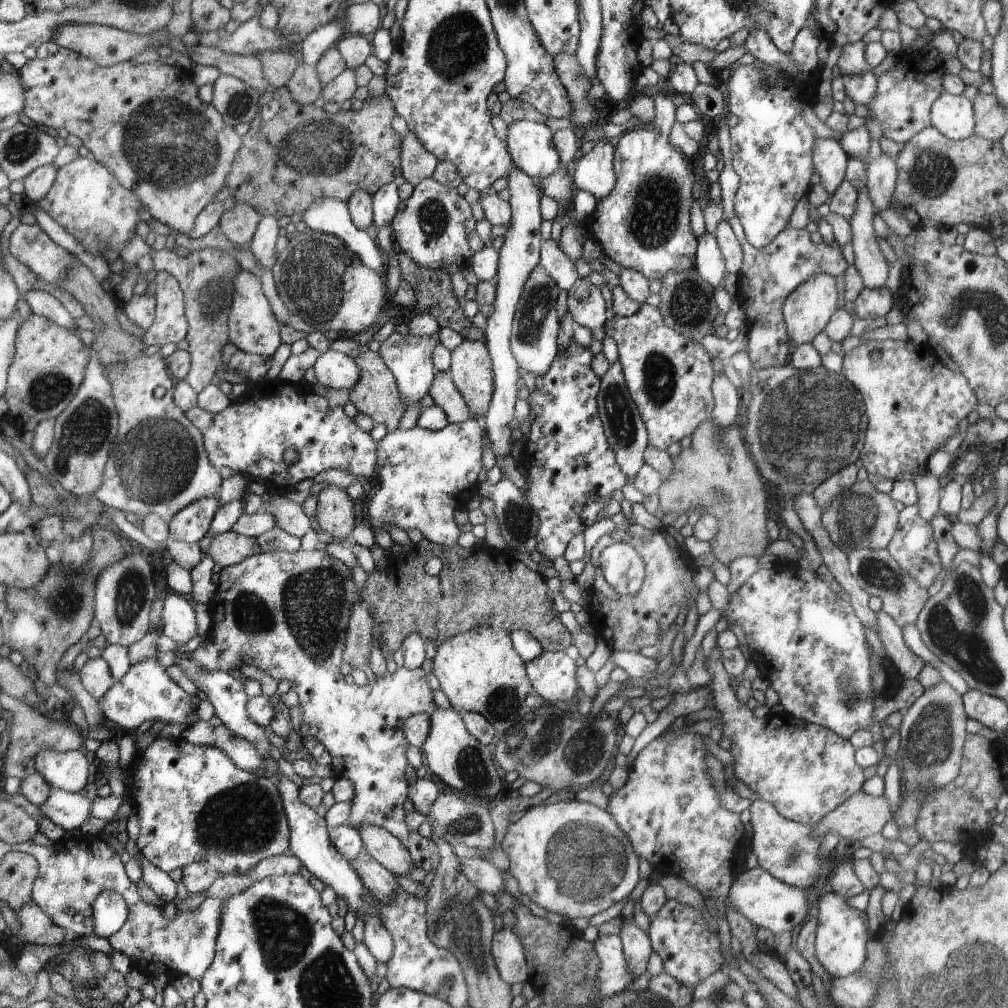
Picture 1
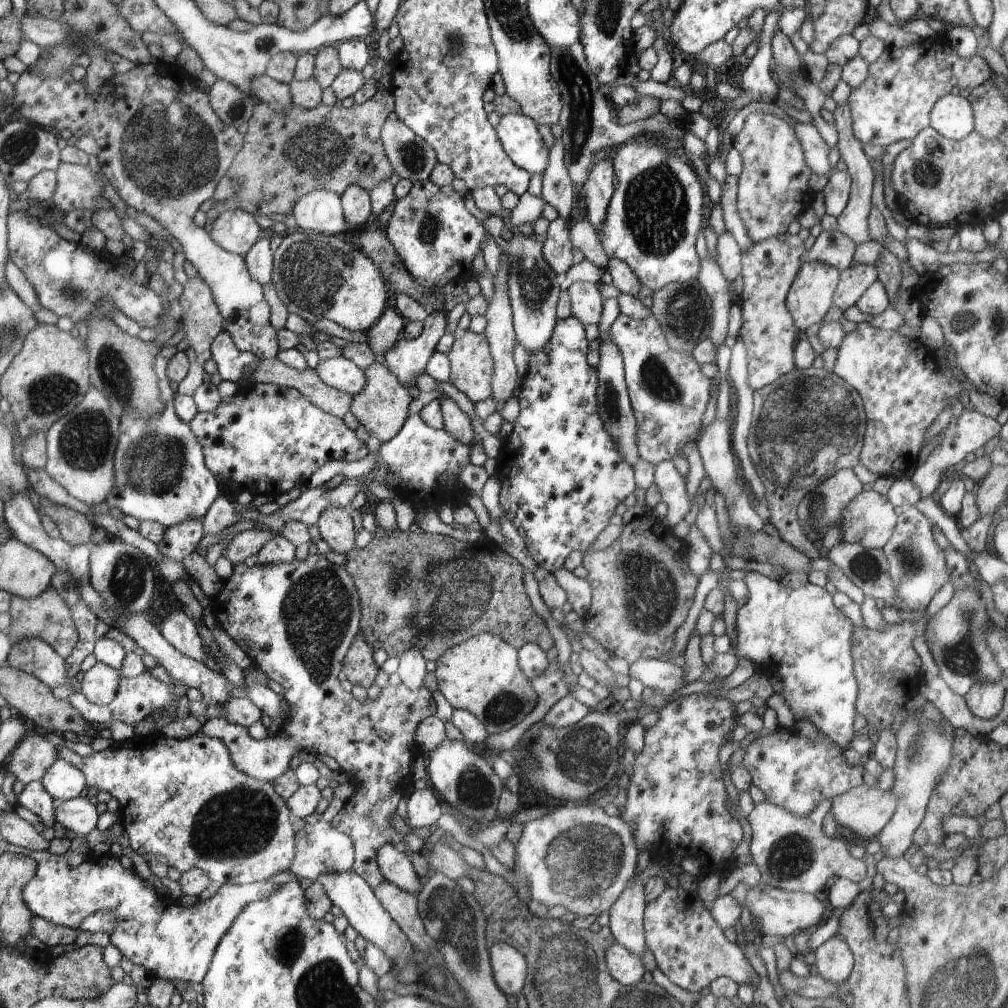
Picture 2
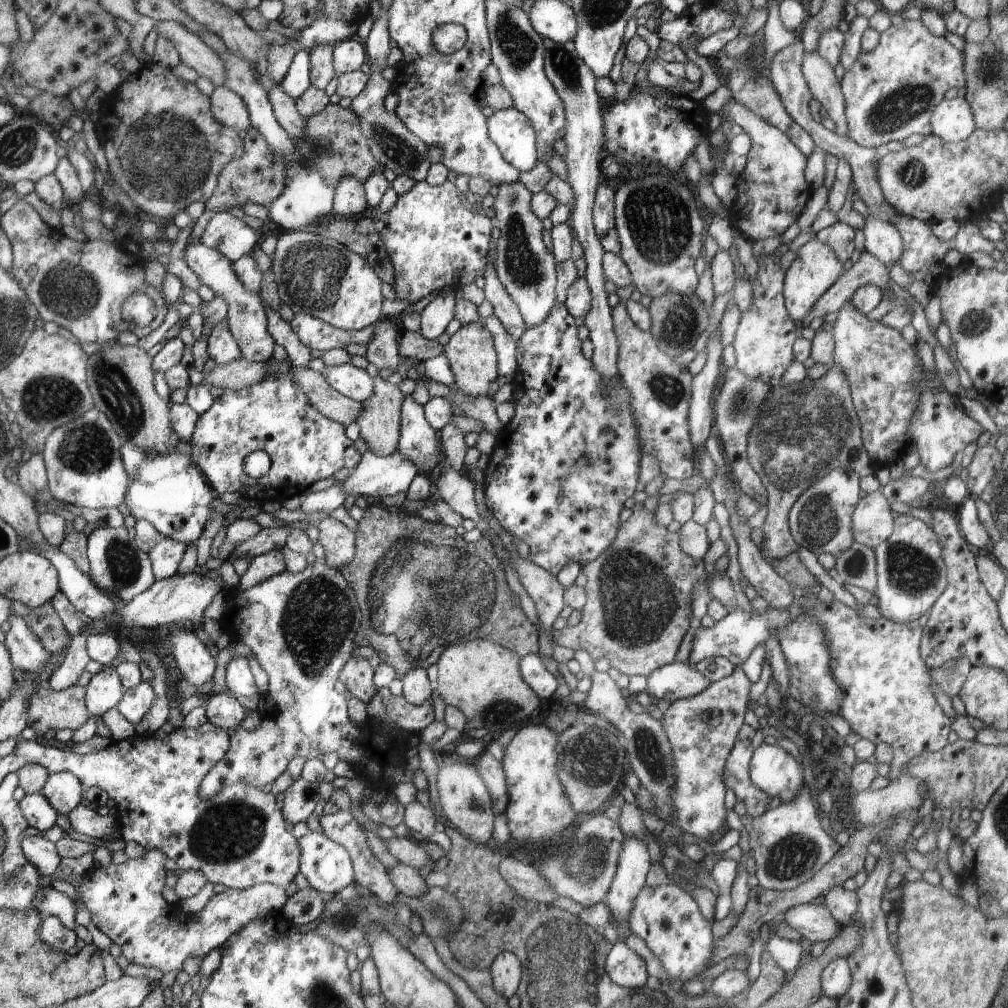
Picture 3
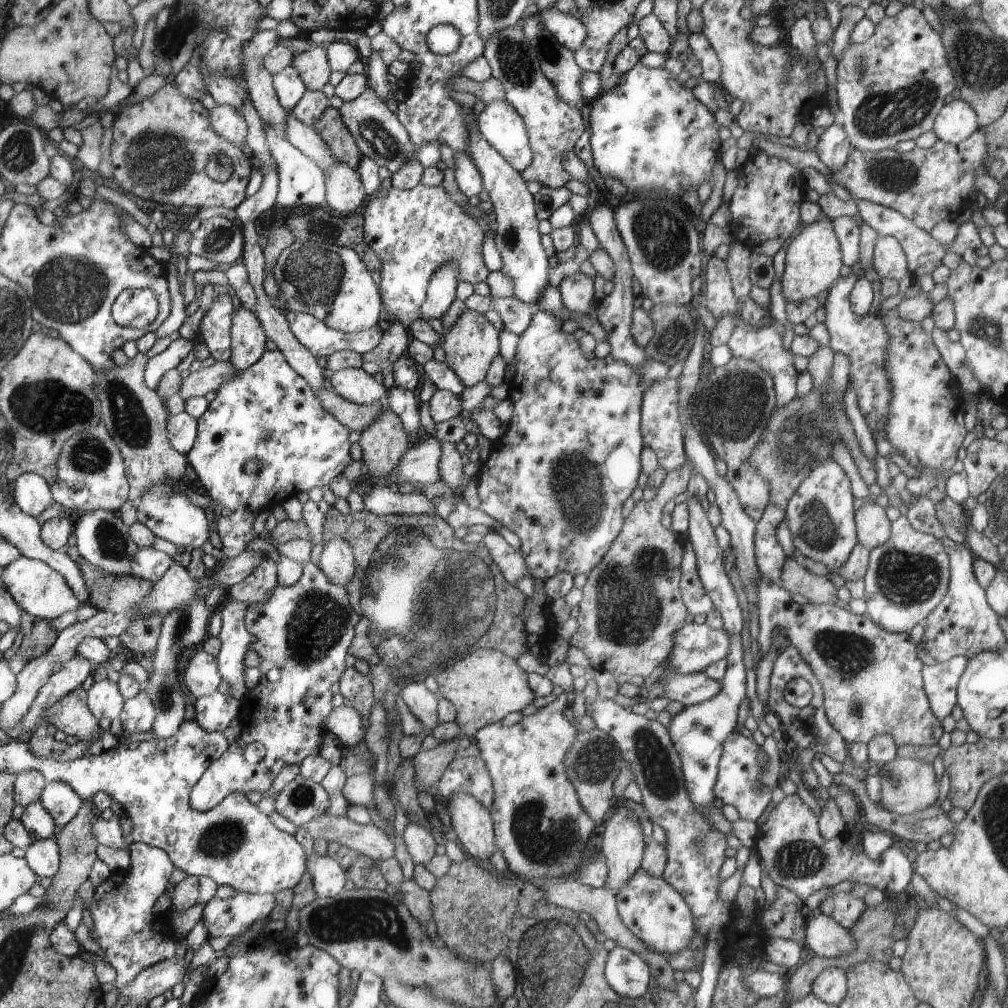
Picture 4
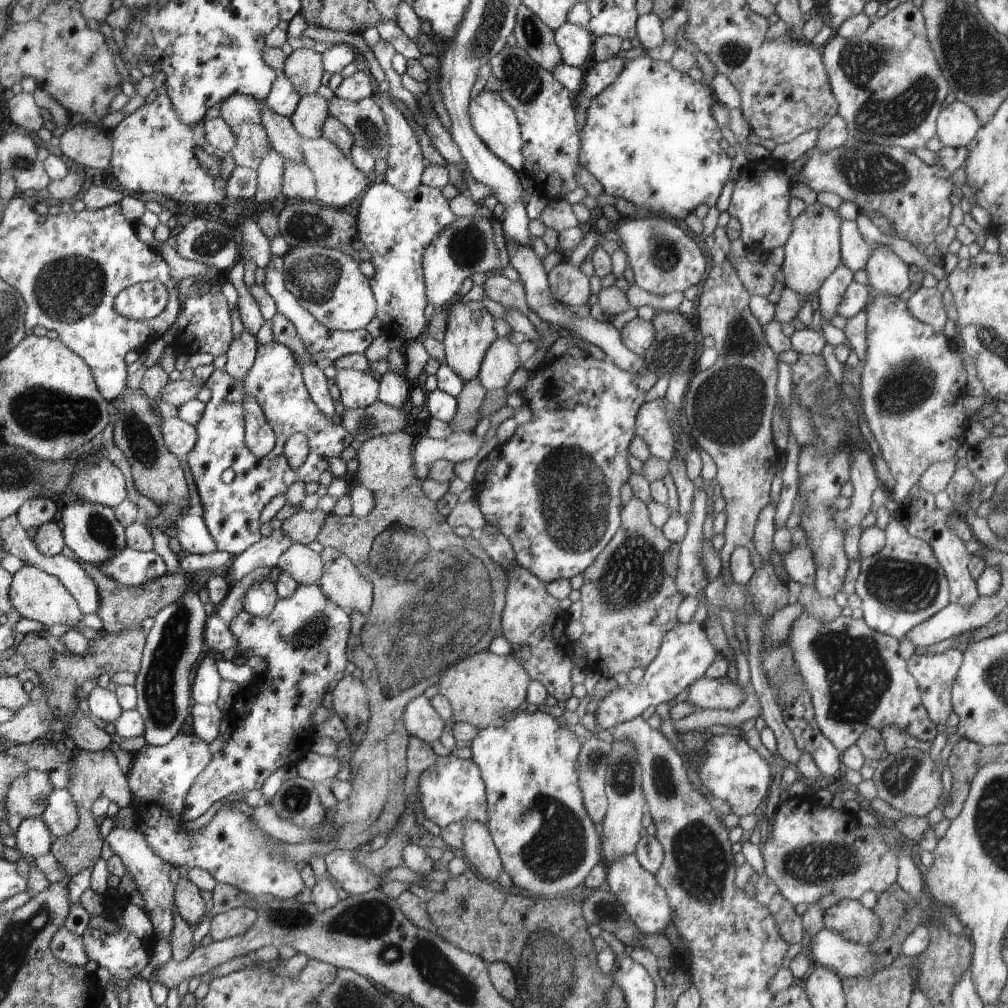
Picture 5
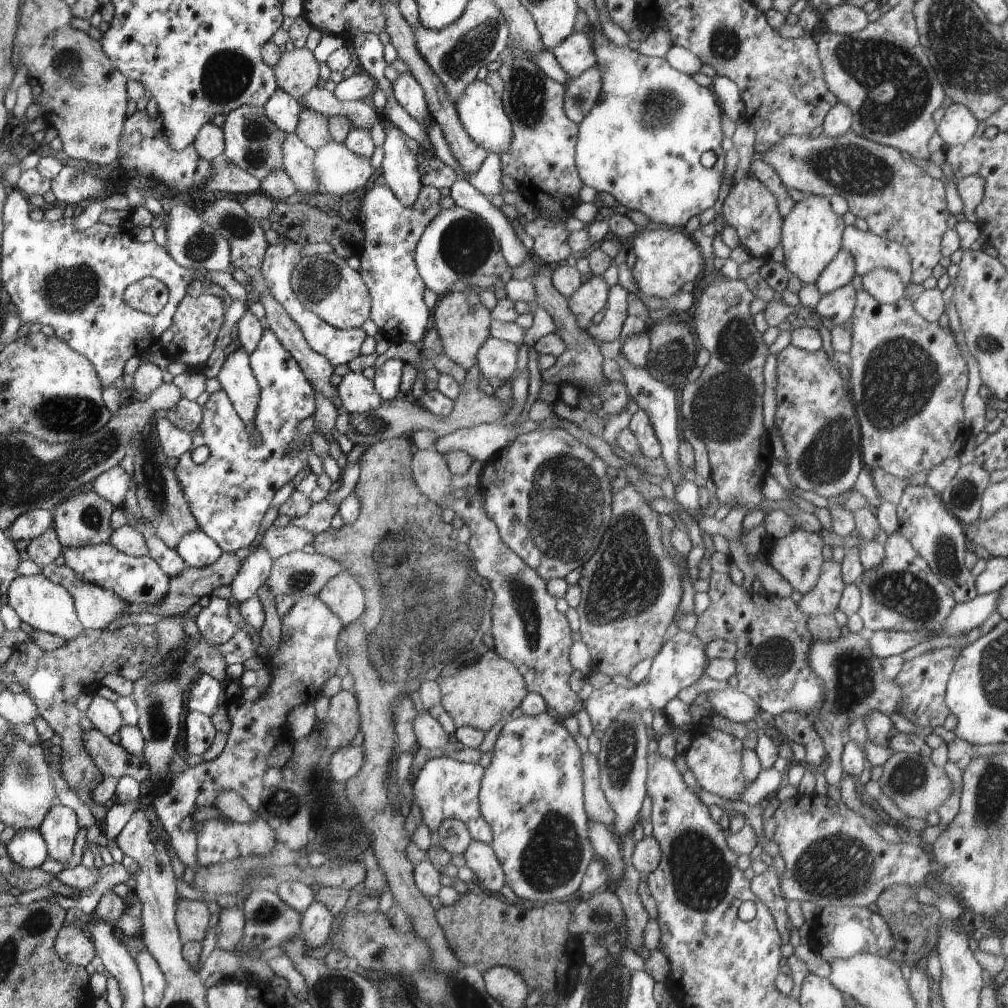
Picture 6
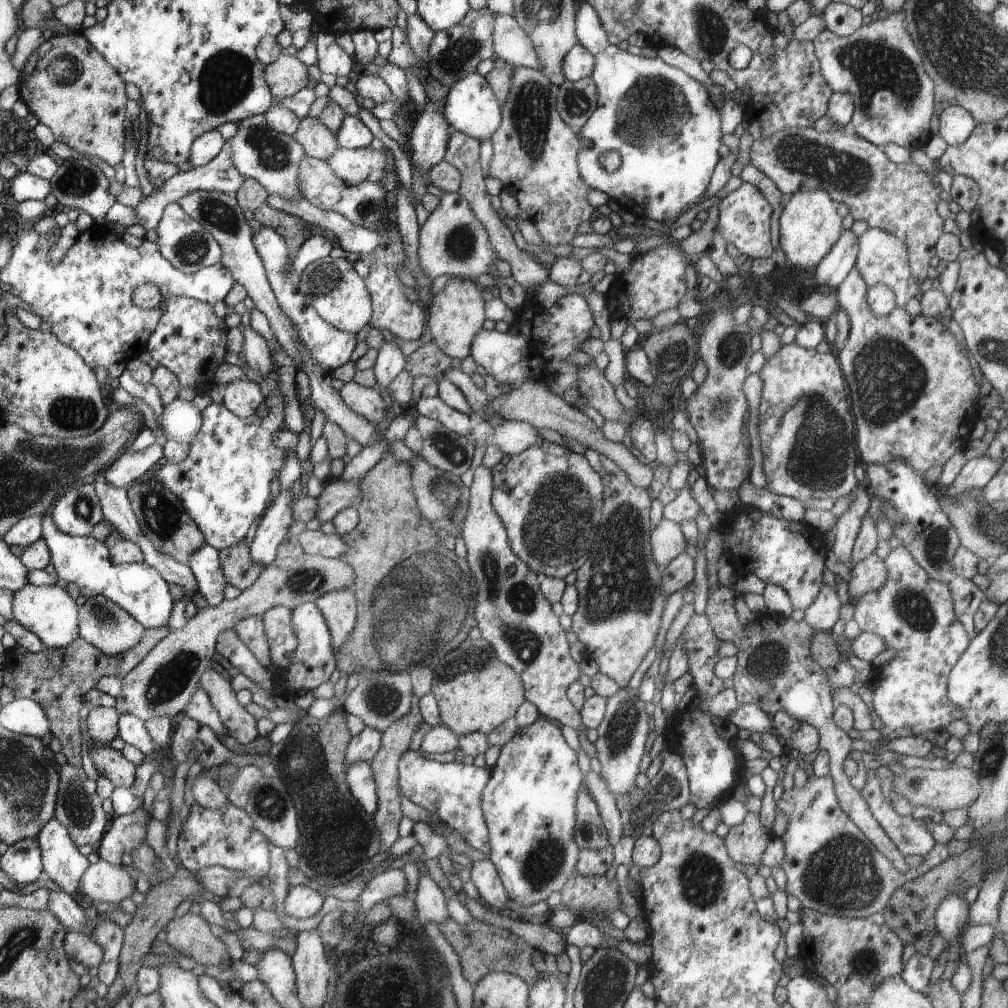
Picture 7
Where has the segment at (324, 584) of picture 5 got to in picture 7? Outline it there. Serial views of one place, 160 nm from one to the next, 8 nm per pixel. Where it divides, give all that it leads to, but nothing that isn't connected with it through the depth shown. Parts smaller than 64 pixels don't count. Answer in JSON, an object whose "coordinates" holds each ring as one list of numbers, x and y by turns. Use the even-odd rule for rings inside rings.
{"coordinates":[[340,589,323,594,314,601,324,614,332,634,333,652,340,649,354,632,359,614,358,600,354,590]]}

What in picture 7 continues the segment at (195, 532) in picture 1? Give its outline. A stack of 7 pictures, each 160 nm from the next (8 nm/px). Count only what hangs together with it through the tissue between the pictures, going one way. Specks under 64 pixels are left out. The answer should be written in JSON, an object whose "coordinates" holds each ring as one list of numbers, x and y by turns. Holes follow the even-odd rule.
{"coordinates":[[50,514,43,515,41,537,45,540,50,553,50,563,58,583,68,584,80,590,86,598,104,595,131,614,145,630,166,627,174,612,175,601,168,591,168,583,162,575,145,562,126,564,112,562,110,550,99,539,92,536,66,534,55,525]]}

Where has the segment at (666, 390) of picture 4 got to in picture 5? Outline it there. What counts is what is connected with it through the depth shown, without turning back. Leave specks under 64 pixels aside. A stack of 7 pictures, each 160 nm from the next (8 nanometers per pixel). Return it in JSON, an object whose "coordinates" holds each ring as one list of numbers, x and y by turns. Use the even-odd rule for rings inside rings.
{"coordinates":[[666,400,642,403,635,420,635,434,648,445,651,456,669,461,676,454,676,437,666,418]]}

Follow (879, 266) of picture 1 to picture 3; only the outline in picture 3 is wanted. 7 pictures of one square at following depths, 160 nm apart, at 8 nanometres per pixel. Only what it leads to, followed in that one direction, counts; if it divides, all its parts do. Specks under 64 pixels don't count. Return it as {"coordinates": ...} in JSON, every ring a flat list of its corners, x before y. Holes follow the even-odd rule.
{"coordinates":[[813,50,803,56,801,69,814,100,818,100,828,112,829,118,836,124,836,133,845,136,845,98,833,66,817,50]]}

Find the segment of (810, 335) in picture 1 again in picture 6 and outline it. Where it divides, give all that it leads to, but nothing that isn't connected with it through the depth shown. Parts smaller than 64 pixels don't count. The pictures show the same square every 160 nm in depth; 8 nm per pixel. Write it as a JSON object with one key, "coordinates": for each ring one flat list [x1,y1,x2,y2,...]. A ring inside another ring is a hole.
{"coordinates":[[805,195,804,198,795,202,794,207,783,217,784,222,781,226,781,241,784,262,783,264,788,270,789,275,797,276,802,284,815,283,820,273,830,264,838,251,841,249,841,240,843,239,843,232,846,224,843,221,843,216,840,216,833,208,829,197,822,195]]}

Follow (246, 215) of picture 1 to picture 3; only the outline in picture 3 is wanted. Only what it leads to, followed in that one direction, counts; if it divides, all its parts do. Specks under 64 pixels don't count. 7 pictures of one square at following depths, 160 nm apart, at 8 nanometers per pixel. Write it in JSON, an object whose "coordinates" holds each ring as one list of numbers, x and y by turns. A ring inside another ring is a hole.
{"coordinates":[[220,211,210,219,199,241,236,262,258,244,260,236,254,231,242,219,235,218,228,211]]}

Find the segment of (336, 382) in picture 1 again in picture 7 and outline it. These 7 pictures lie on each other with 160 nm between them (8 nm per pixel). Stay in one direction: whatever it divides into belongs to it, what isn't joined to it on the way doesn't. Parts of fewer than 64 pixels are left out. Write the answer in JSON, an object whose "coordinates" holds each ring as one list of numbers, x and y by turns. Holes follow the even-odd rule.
{"coordinates":[[353,380,344,383,339,390,342,400,357,415,363,416,374,425,380,424,388,416,388,406,376,388,363,387]]}

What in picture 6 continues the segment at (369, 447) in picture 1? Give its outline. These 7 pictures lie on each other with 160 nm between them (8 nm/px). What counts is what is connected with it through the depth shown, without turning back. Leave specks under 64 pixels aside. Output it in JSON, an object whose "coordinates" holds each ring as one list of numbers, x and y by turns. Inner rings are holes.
{"coordinates":[[266,329,257,344,256,350,250,355,251,369,259,381,262,393,259,398,258,410,255,414,253,426,259,433,261,441,255,442,251,438,251,428,239,417,228,394,222,389,209,396,203,406,203,417,200,426,193,432,193,449,198,446,208,446,210,456,206,462,196,464,192,461,191,452,185,452,176,464,175,474,182,484,183,493,190,504,192,514,198,520,199,529,215,539,223,552,234,553,238,548,250,547,260,534,260,520,264,518,266,510,272,504,272,498,276,491,290,482,300,470,308,467,308,450,311,448,311,439,308,435,301,435,296,427,299,422,312,416,318,408,318,400,315,398,315,389,296,362,296,359,288,352,279,341,278,336],[293,443,299,444,299,449,294,456,290,456,289,447]]}

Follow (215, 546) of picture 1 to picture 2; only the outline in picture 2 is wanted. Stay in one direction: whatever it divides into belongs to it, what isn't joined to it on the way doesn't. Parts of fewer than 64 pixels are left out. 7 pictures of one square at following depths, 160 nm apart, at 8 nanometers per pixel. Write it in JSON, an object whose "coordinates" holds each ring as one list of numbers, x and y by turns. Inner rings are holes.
{"coordinates":[[256,527,240,532,230,540,228,548,222,552,222,557,228,558,233,565,243,563,248,556,258,554,272,536,276,534]]}

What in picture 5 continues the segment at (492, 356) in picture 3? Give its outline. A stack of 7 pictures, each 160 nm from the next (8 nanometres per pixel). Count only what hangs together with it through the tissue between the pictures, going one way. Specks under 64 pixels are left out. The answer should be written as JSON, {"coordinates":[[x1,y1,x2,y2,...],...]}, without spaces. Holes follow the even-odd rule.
{"coordinates":[[454,300,454,304,449,305,445,335,441,342,445,348,446,362,465,382,471,381,478,376,487,350,500,336,495,330,495,322,490,312,480,301]]}

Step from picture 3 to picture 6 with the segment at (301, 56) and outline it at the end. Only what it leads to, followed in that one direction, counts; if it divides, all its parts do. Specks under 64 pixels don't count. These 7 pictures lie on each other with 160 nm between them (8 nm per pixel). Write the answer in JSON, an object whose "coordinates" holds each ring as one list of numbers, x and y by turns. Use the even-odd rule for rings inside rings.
{"coordinates":[[277,88,274,96,263,106,263,109,267,117,287,134,295,132,303,106,299,99,292,98,282,89]]}

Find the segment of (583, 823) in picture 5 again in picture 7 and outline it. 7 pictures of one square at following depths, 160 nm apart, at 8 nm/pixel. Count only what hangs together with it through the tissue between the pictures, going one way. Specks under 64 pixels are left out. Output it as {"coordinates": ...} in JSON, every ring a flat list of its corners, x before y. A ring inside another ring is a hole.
{"coordinates":[[539,716,530,726,518,728,502,748,497,762,491,767,490,780,483,790,483,814,490,830,490,860,496,866,510,900,530,906,546,900,554,891,561,891,572,873,581,848,575,841,576,801,584,774,578,767,577,754,562,737,558,723]]}

